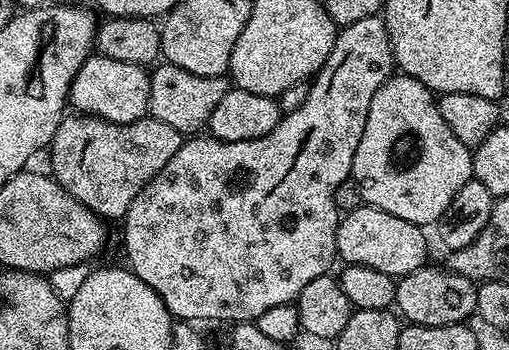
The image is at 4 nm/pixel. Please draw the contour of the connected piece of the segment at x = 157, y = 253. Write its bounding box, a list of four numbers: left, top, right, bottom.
[122,17,393,324]

